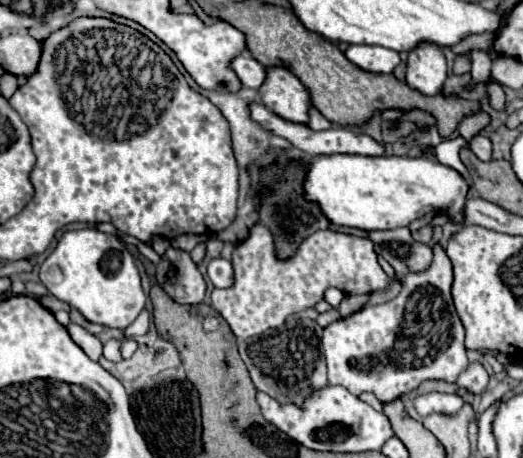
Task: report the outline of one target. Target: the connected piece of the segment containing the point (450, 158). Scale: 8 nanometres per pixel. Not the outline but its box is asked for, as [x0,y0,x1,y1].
[435,135,469,179]

